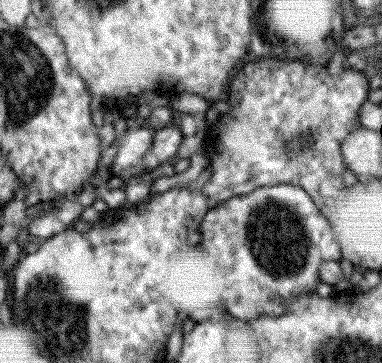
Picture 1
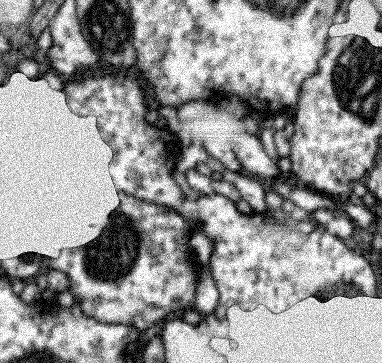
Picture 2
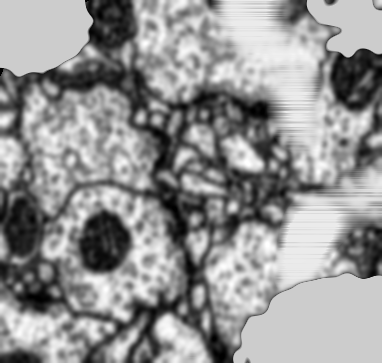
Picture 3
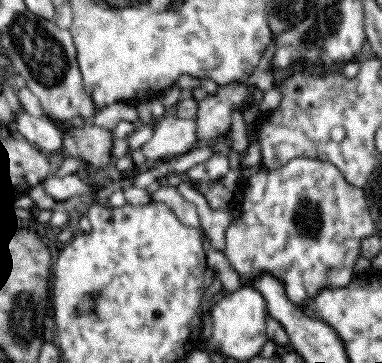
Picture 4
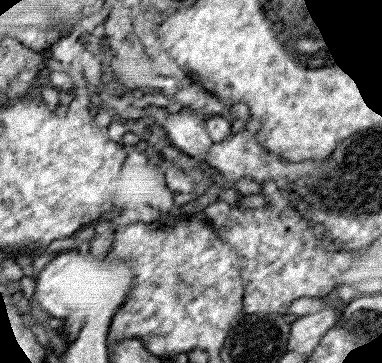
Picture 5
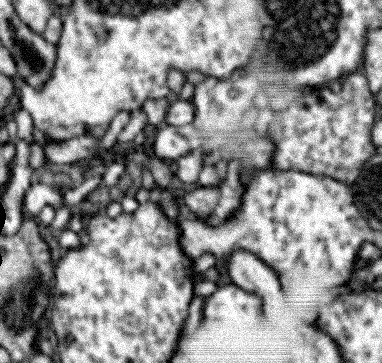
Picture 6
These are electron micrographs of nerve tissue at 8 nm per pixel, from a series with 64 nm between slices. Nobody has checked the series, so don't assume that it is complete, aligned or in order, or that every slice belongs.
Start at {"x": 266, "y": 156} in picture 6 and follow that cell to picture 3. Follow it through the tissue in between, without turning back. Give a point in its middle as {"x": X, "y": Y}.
{"x": 162, "y": 176}

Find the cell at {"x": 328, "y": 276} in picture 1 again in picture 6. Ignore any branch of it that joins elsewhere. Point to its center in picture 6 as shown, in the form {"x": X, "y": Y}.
{"x": 369, "y": 253}

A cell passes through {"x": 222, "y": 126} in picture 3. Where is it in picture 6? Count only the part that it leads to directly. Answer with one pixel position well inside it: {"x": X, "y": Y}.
{"x": 181, "y": 113}

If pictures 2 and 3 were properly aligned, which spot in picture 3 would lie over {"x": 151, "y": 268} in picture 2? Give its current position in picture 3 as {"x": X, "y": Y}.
{"x": 142, "y": 262}

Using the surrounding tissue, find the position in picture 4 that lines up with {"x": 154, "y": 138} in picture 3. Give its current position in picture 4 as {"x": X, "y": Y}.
{"x": 253, "y": 116}

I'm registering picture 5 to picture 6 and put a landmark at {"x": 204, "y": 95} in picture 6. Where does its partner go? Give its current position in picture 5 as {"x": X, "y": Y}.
{"x": 245, "y": 139}

